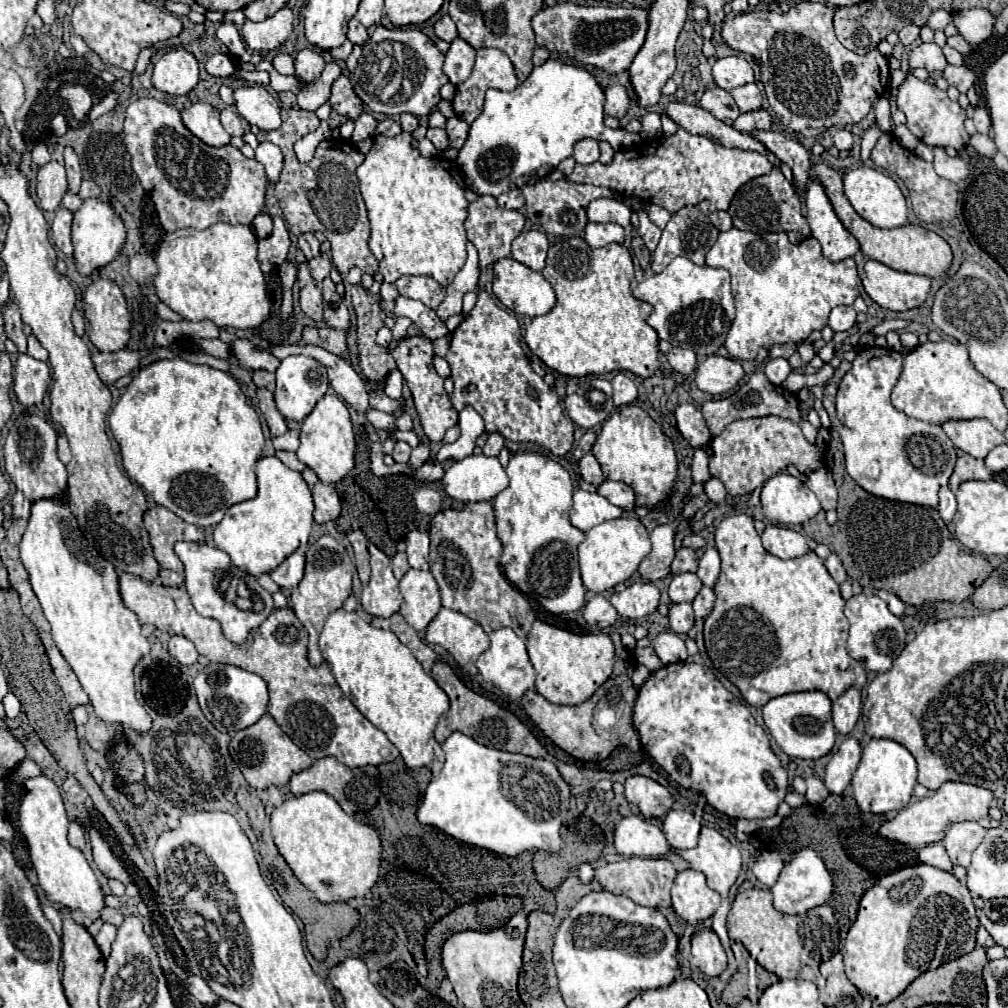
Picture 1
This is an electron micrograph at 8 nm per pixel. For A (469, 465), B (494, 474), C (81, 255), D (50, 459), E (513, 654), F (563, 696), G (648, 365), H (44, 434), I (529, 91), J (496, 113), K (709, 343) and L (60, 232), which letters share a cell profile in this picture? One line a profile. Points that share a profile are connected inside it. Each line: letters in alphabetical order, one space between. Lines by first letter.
A B
C
D H
E
F
G
I J
K
L

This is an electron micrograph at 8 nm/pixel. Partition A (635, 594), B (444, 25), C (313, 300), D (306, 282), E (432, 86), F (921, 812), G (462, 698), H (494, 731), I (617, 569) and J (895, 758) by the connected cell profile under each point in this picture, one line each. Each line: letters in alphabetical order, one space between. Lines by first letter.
A
B
C D
E
F
G H
I
J

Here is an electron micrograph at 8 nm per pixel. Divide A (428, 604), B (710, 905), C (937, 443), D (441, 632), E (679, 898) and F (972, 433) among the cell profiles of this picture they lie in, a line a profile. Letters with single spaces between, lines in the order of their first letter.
A
B E
C
D
F

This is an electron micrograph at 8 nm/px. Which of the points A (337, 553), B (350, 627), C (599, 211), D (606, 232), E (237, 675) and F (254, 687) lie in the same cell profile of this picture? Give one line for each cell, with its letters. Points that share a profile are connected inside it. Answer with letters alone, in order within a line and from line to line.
A
B
C
D
E F

